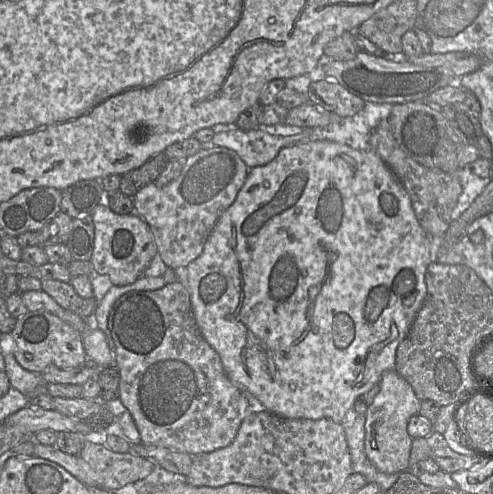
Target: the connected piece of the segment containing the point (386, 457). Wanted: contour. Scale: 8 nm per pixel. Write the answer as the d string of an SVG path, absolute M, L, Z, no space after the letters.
M396 370L382 374L379 392L367 407L365 420L365 454L377 470L387 474L408 470L412 438L407 425L410 417L418 414L420 403L412 387Z

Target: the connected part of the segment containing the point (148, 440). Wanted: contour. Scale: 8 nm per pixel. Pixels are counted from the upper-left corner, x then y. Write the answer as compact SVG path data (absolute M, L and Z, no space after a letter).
M171 282L164 287L152 291L130 291L122 295L113 305L108 317L110 338L107 342L113 353L113 365L119 373L119 399L131 414L139 431L141 443L168 448L174 451L190 454L191 456L209 453L230 445L235 439L238 429L249 412L249 403L240 386L235 384L226 374L218 353L202 336L194 317L188 287L179 282Z

